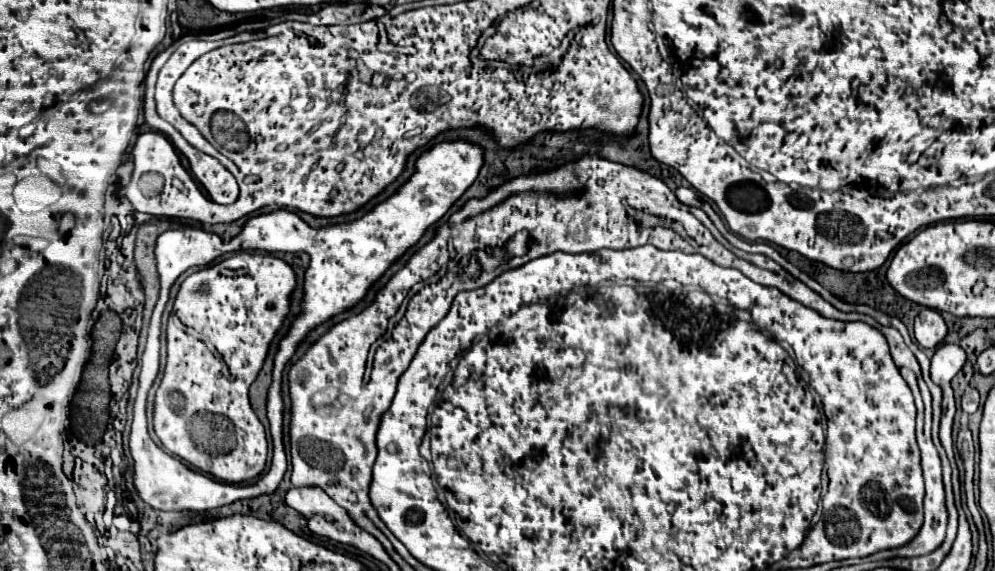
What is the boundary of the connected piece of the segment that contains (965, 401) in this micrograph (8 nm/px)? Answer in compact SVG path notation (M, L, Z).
M965 391L963 399L961 399L963 413L971 415L971 413L977 411L977 407L979 407L979 391Z

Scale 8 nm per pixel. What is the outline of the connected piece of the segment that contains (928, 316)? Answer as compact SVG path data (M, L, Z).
M923 309L915 317L915 339L923 349L937 349L947 337L943 317L933 309Z

